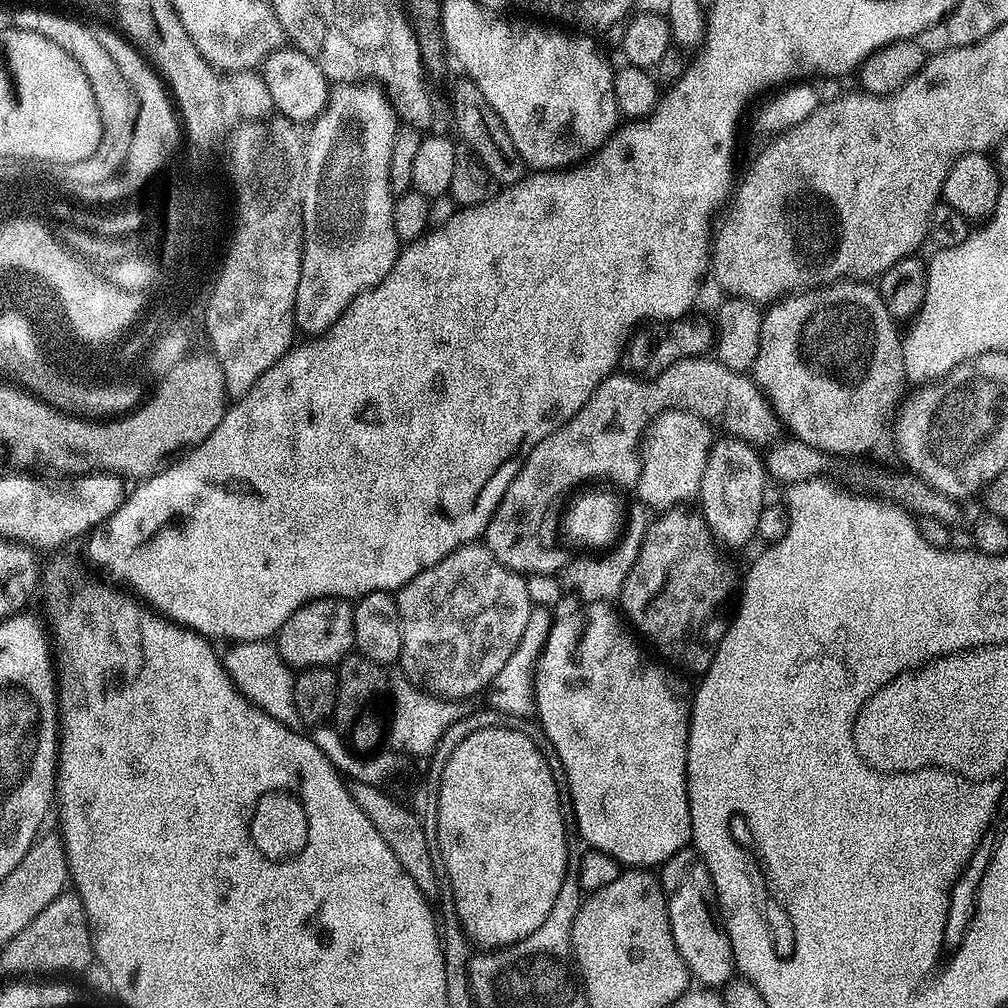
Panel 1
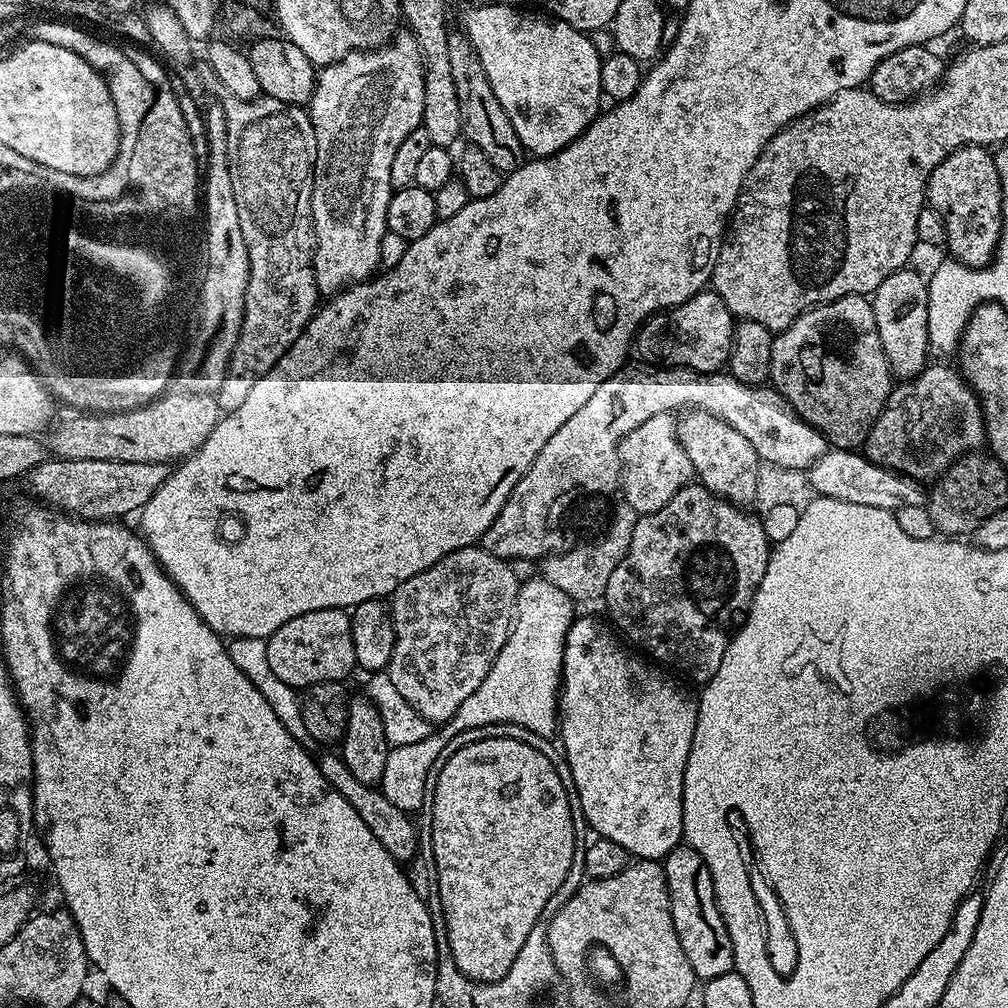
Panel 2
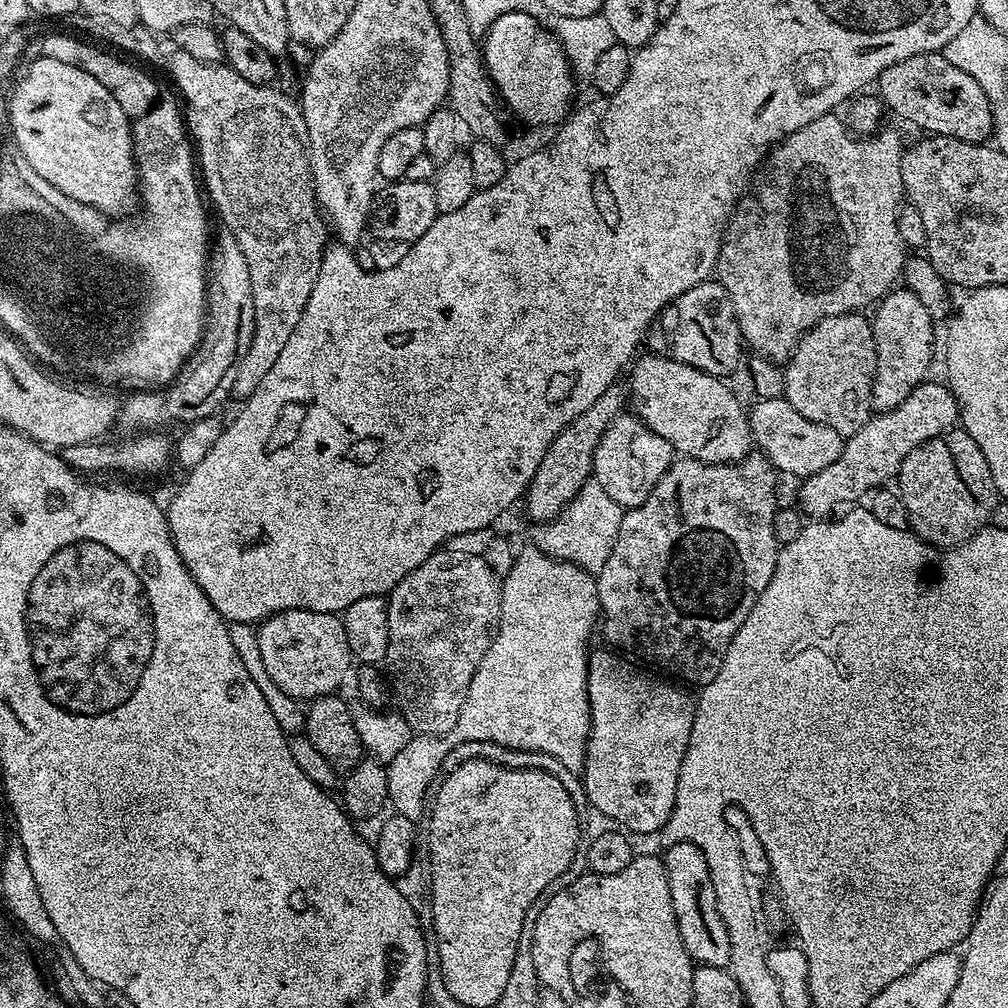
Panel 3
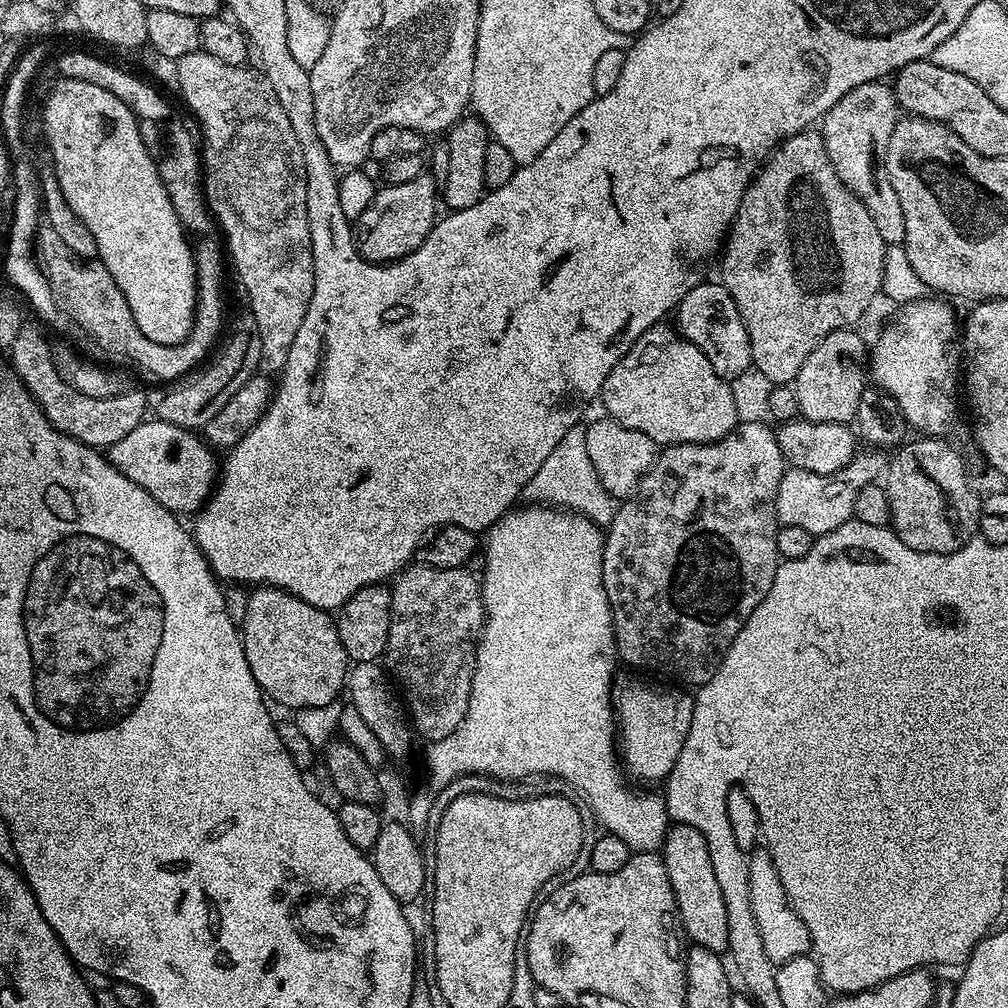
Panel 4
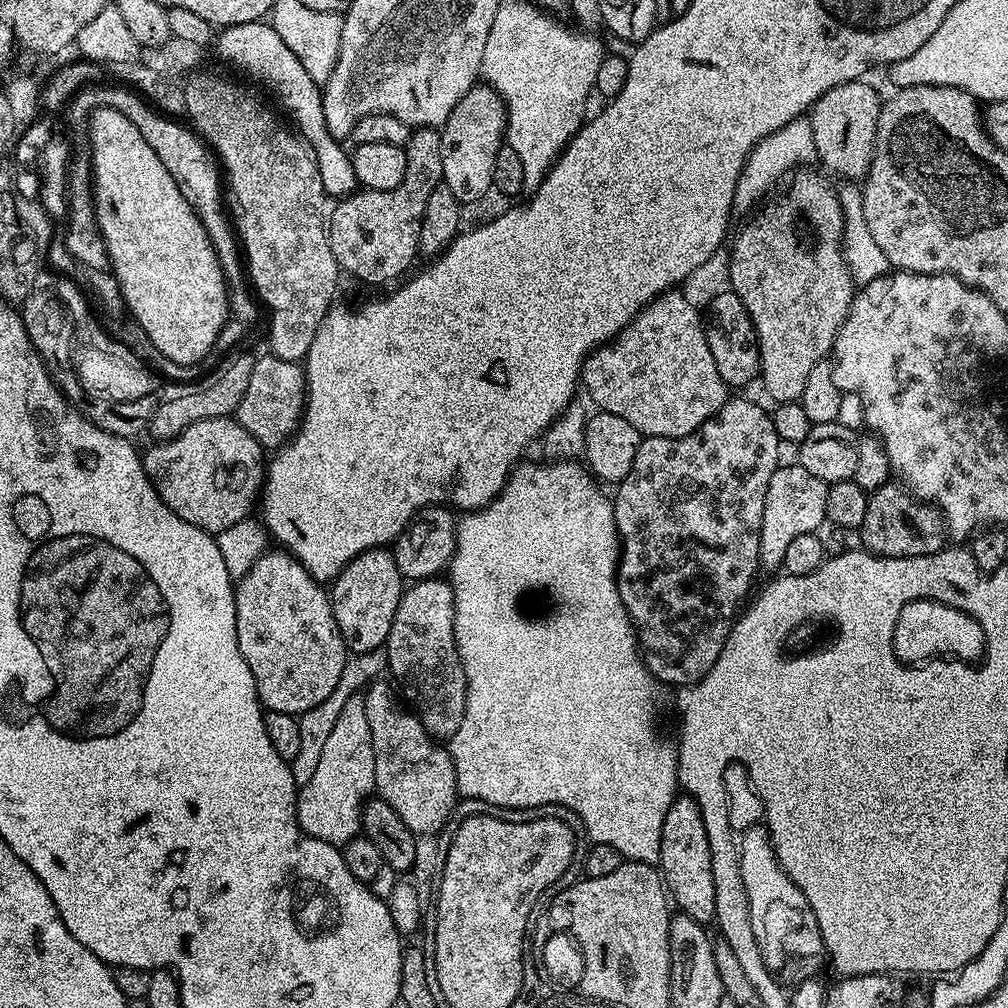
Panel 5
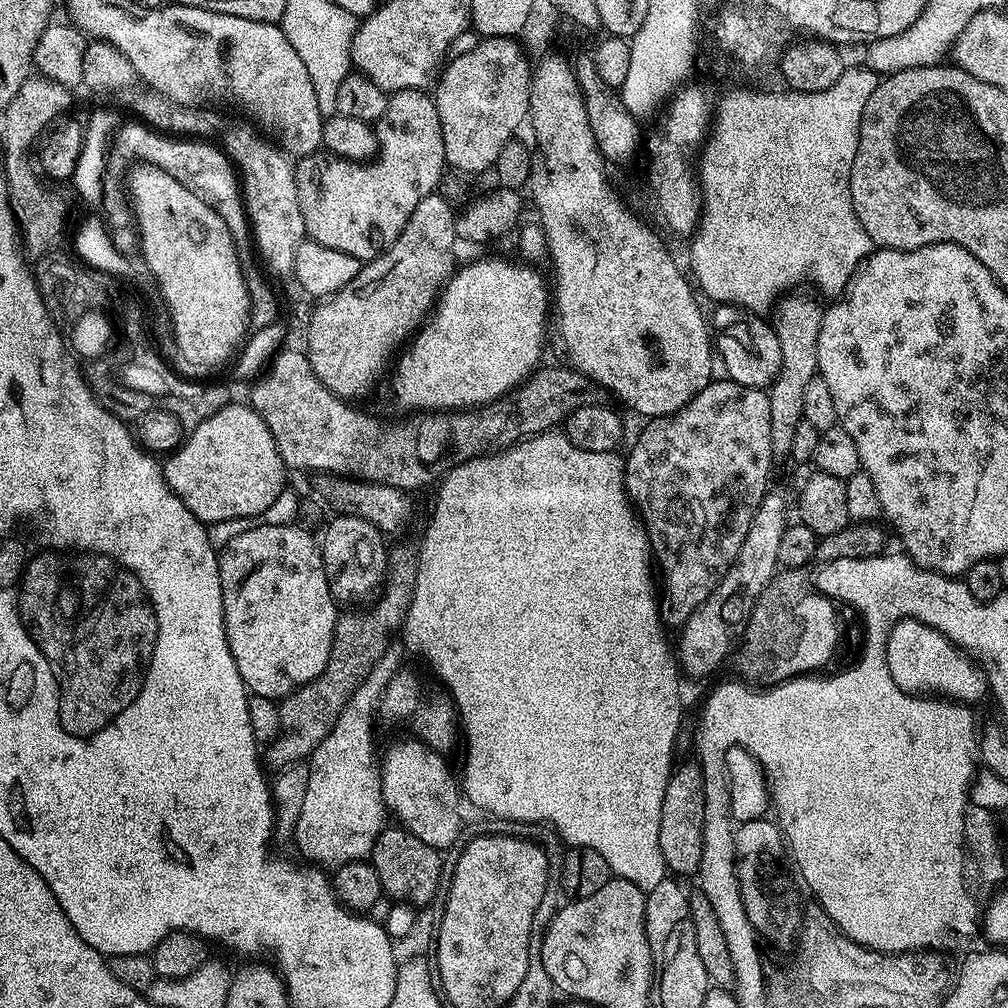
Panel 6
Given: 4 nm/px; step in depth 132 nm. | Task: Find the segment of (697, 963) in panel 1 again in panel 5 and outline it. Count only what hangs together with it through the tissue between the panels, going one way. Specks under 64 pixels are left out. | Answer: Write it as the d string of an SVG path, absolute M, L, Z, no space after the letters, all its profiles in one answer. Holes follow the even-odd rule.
M680 794L671 801L662 824L660 860L658 871L664 877L664 887L671 903L683 915L694 918L705 926L716 918L714 906L714 870L710 866L710 842L706 822L698 802L687 794Z

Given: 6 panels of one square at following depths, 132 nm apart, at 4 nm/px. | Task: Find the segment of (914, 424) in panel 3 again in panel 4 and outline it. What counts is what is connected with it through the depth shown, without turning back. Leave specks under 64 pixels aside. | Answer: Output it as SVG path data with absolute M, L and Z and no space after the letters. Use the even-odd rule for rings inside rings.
M880 450L857 451L852 461L834 474L814 474L810 470L789 467L782 482L778 482L777 521L783 526L802 526L802 530L810 530L813 538L838 530L838 526L853 519L859 491L867 484L877 483L885 472L886 456Z

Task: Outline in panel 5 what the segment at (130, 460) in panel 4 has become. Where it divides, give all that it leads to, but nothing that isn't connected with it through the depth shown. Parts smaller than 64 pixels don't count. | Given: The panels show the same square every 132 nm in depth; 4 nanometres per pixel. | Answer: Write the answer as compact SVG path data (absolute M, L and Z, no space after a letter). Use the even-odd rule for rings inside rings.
M219 416L218 418L206 418L202 422L194 422L186 430L182 430L175 438L169 439L167 442L156 442L156 445L147 453L143 453L144 469L150 478L150 482L154 486L154 490L162 498L162 502L166 502L166 506L170 506L170 510L174 510L174 514L178 514L178 518L182 518L186 522L190 522L194 526L198 526L203 532L211 532L213 534L220 533L234 526L235 523L249 519L253 515L252 507L257 507L258 497L261 495L264 486L264 474L266 471L266 452L261 448L259 442L245 430L245 428L236 421L232 416Z

